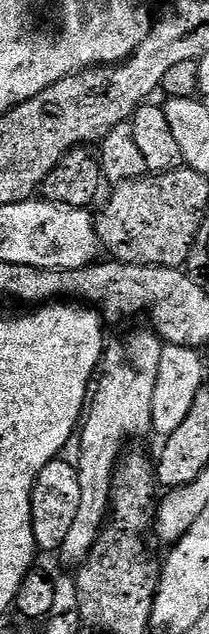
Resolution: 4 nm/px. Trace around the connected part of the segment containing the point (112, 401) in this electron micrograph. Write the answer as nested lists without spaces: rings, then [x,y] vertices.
[[[147,332],[128,333],[121,341],[109,340],[105,344],[98,376],[78,425],[80,450],[74,456],[74,464],[78,483],[82,487],[82,499],[78,503],[78,515],[74,515],[74,523],[70,523],[70,531],[66,531],[58,550],[58,556],[71,567],[79,566],[88,557],[110,512],[112,472],[125,452],[124,444],[131,437],[153,432],[152,399],[164,345],[155,332]]]

